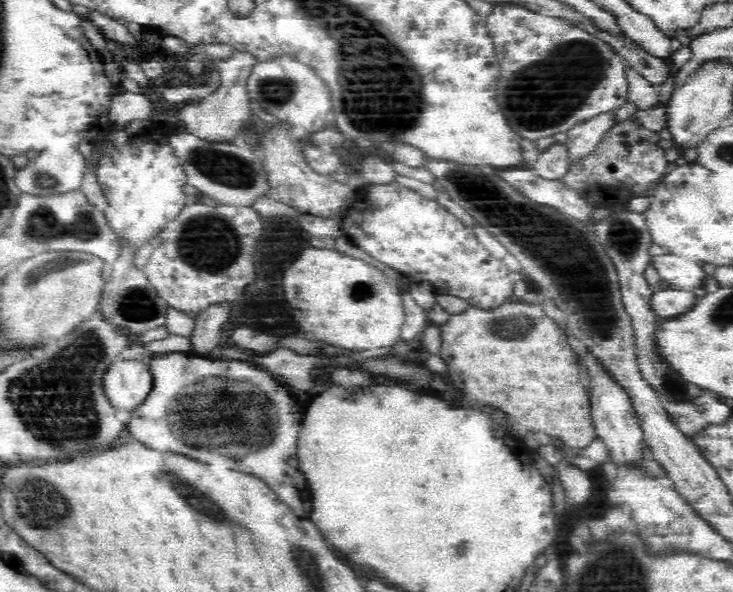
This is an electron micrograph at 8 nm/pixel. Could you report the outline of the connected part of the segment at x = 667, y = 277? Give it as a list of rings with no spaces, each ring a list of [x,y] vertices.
[[[672,252],[668,256],[653,257],[653,266],[671,288],[692,291],[703,287],[708,278],[701,263]]]

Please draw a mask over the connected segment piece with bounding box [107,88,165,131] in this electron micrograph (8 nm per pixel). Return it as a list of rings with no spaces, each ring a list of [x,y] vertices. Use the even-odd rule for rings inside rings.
[[[123,88],[122,92],[113,94],[107,112],[107,120],[112,124],[112,131],[122,131],[134,120],[146,121],[154,114],[165,112],[159,106],[152,109],[150,103],[153,95],[142,95]]]

